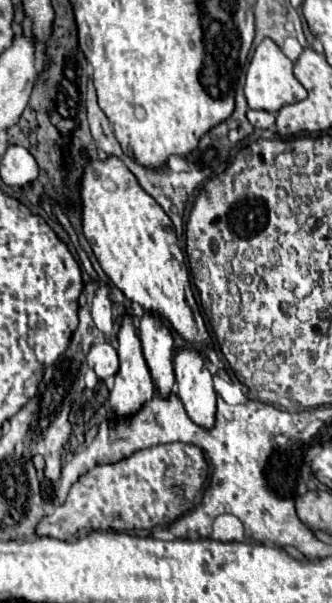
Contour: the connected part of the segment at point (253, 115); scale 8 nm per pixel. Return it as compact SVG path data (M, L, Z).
M248 109L248 111L246 111L246 117L248 117L248 121L250 121L254 127L260 127L260 129L268 129L268 127L274 125L274 115L268 113L268 111Z

